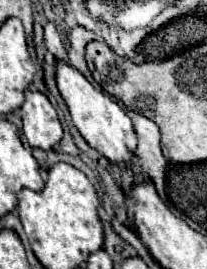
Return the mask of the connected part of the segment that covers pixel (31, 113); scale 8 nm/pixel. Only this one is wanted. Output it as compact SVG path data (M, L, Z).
M25 91L25 103L19 107L23 121L23 135L31 147L53 149L63 139L63 127L59 123L55 107L39 91Z

